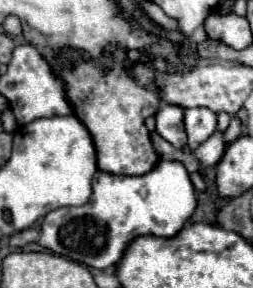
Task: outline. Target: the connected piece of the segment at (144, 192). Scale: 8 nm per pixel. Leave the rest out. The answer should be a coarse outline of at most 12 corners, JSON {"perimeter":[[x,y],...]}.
{"perimeter":[[177,161],[97,171],[39,243],[95,269],[143,235],[173,237],[197,197]]}

